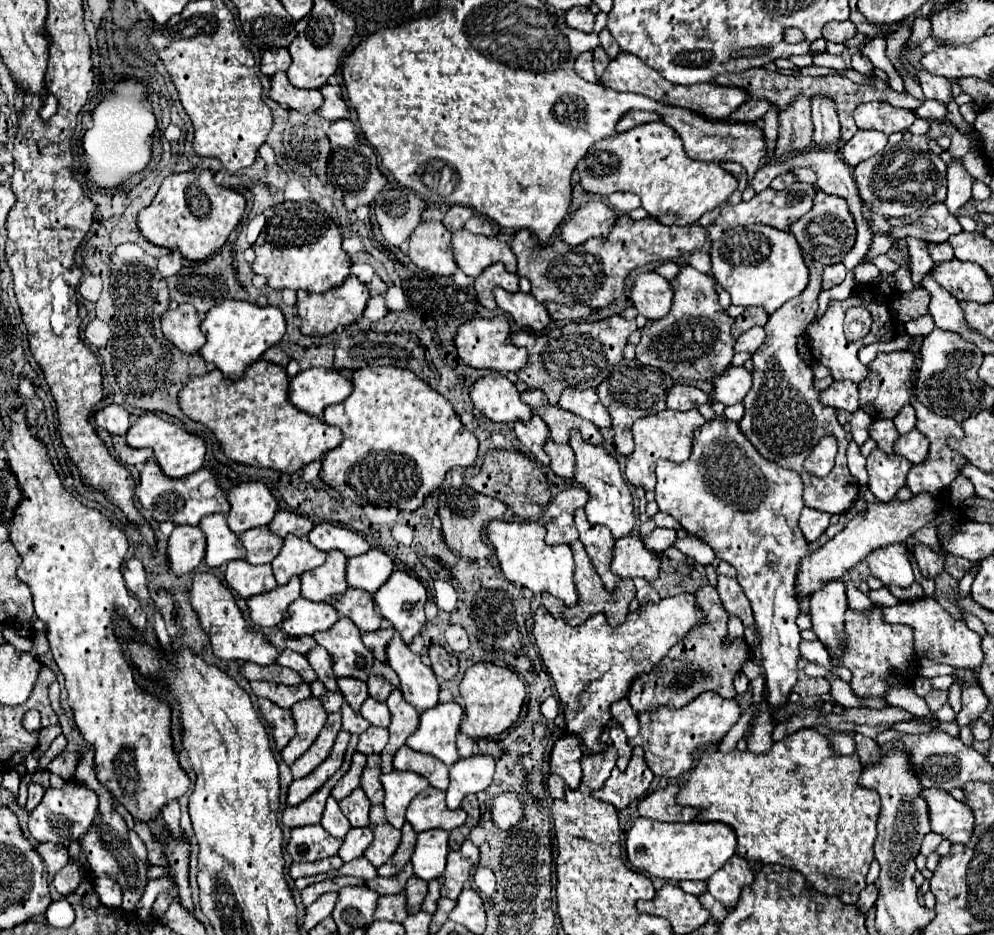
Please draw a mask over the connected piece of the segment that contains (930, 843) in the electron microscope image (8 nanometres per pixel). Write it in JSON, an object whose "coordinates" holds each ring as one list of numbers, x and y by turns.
{"coordinates":[[929,832,929,836,925,836,925,840,921,842,921,854,925,854,925,856,929,856,931,852,935,852,937,850,937,846,943,842,943,838,941,836,937,836,935,832]]}

